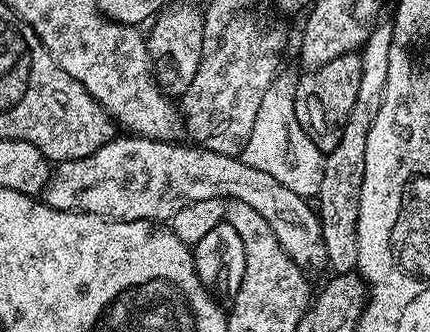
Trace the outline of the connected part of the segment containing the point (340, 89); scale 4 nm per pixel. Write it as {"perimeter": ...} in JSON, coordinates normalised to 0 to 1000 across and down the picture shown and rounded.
{"perimeter":[[[830,157],[802,160],[753,202],[714,217],[712,235],[691,247],[684,271],[684,319],[688,358],[698,358],[698,383],[735,431],[742,455],[756,467],[767,461],[795,416],[795,380],[814,355],[819,322],[828,310],[828,286],[837,274],[837,226],[842,178]]]}

